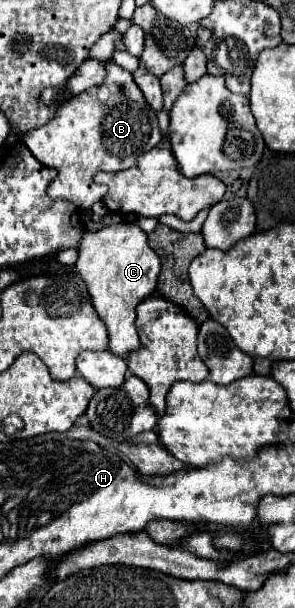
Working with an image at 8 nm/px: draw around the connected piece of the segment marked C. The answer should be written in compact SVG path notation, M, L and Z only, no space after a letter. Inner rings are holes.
M119 223L99 231L85 231L75 269L83 277L91 303L107 327L109 351L117 357L125 357L141 349L135 329L135 309L153 293L161 269L161 259L149 247L145 231L135 223Z

